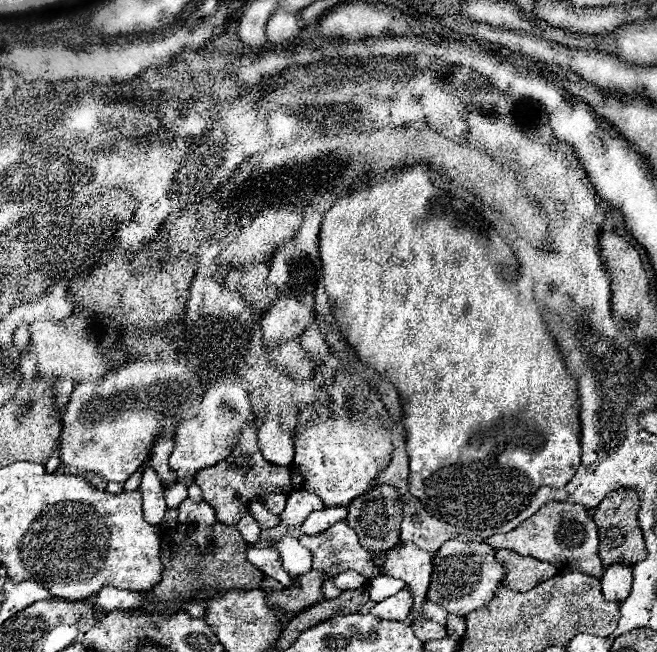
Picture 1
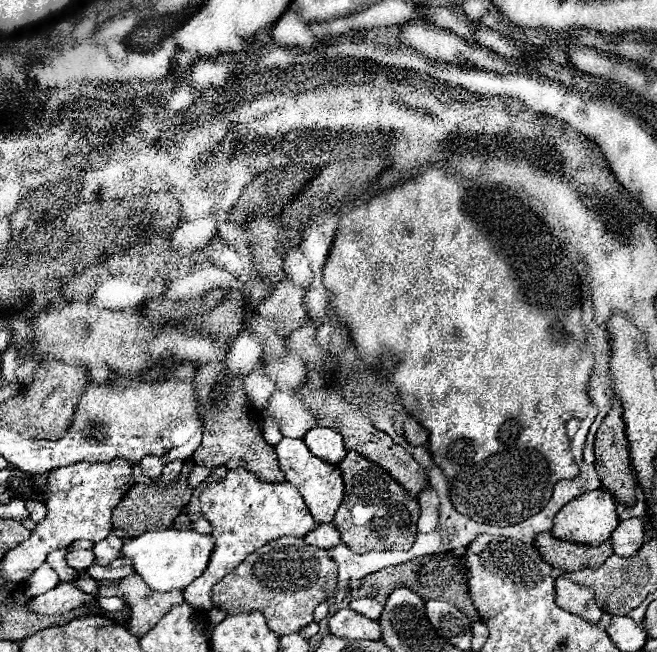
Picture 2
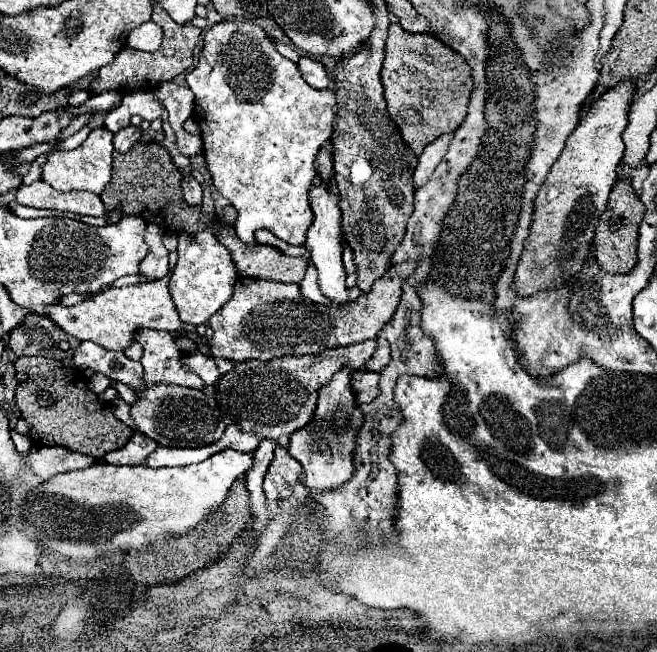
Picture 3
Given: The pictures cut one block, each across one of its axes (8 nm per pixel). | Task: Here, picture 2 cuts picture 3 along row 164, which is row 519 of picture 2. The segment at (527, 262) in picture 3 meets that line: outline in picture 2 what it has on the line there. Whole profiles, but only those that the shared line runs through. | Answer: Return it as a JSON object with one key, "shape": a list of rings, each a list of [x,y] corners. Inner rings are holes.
{"shape":[[[594,490],[586,492],[574,500],[570,500],[556,516],[552,526],[552,536],[558,536],[560,540],[578,540],[578,544],[602,544],[602,540],[608,540],[610,534],[618,528],[618,514],[616,514],[616,502],[608,492]]]}

